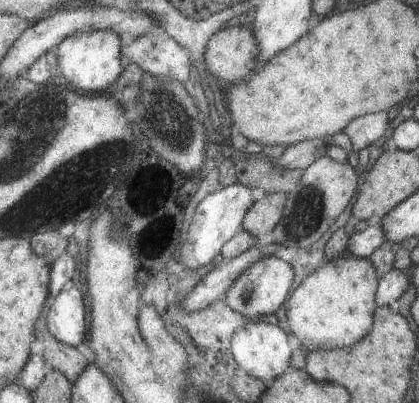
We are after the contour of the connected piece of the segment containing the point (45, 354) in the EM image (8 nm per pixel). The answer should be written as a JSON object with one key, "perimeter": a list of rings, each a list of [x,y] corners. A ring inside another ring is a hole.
{"perimeter":[[[47,309],[38,317],[35,327],[35,339],[42,343],[42,357],[46,365],[60,371],[70,383],[74,383],[78,377],[82,377],[82,371],[86,371],[88,360],[77,348],[66,346],[54,339],[46,329],[45,315]]]}

